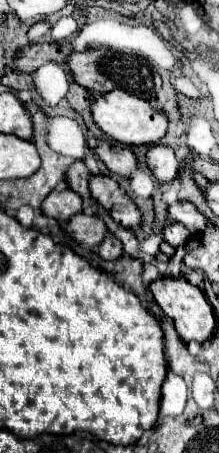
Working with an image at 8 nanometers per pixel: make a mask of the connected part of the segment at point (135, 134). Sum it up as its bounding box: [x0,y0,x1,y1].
[92,89,168,145]

